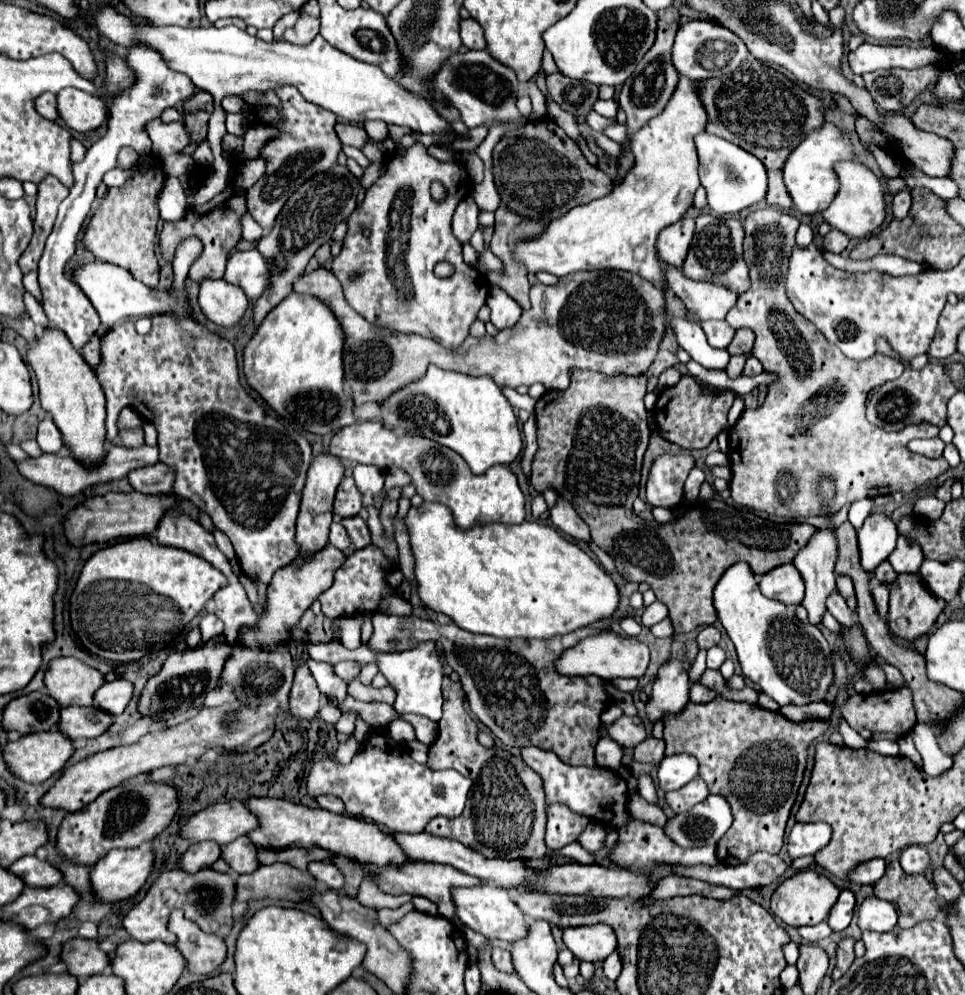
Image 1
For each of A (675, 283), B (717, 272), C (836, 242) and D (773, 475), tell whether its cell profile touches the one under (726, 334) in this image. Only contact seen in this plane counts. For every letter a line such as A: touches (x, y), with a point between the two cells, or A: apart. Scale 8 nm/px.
A: touches (713, 319)
B: apart
C: apart
D: touches (730, 324)

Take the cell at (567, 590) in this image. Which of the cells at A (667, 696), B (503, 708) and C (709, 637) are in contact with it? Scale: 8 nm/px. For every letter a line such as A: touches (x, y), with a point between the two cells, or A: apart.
A: apart
B: touches (517, 637)
C: apart

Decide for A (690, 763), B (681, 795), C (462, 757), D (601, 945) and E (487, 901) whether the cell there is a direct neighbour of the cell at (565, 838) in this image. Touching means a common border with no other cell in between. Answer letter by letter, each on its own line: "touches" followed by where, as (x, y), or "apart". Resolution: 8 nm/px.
A: apart
B: apart
C: touches (545, 829)
D: apart
E: apart

